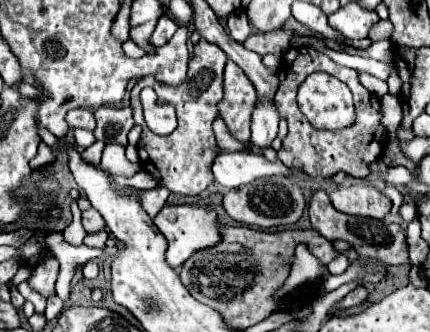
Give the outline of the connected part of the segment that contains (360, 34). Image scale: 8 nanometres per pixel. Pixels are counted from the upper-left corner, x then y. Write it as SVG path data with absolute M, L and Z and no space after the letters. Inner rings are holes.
M349 3L341 7L337 13L329 17L329 23L339 29L347 39L359 41L365 39L375 23L379 23L379 15L375 11L365 11L357 3Z

